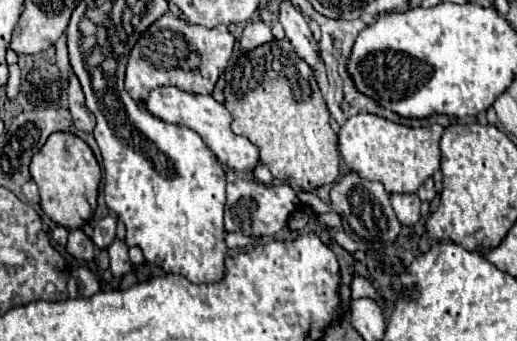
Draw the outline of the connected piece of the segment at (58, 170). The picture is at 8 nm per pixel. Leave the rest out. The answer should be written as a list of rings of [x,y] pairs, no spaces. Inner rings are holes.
[[[67,132],[51,134],[45,146],[35,153],[31,160],[31,176],[39,186],[43,212],[55,224],[65,226],[67,230],[81,228],[89,220],[91,208],[92,210],[97,208],[101,166],[95,160],[91,148],[75,134]]]

